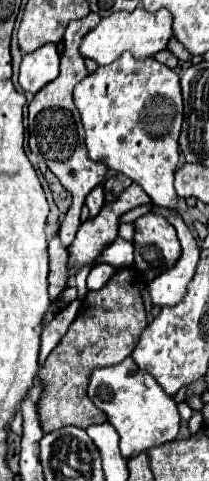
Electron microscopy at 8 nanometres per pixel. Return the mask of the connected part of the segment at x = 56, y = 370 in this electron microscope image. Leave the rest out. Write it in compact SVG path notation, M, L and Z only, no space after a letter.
M125 266L119 268L101 290L87 292L77 318L39 370L39 378L45 384L45 392L39 400L41 426L45 432L59 430L63 426L87 428L107 420L107 414L99 412L91 398L87 398L87 382L93 368L119 364L133 352L139 334L147 326L147 312L141 296L145 286L145 276L137 268Z

